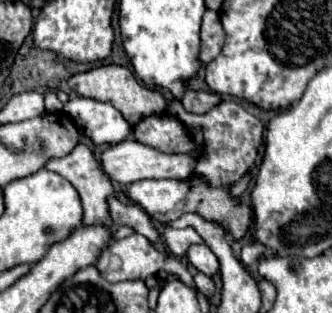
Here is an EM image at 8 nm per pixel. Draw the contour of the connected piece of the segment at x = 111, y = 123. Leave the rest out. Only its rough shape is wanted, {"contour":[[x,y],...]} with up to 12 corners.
{"contour":[[72,98],[64,112],[94,144],[118,144],[132,126],[108,102]]}

